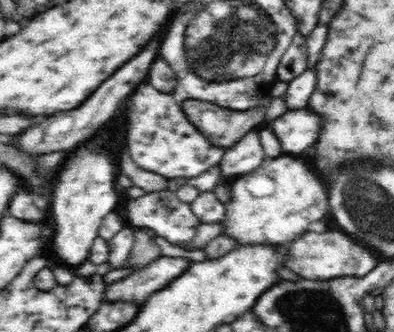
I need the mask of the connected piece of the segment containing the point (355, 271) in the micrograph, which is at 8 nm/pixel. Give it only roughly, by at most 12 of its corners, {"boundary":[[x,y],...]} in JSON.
{"boundary":[[306,232],[288,248],[302,279],[363,277],[377,260],[340,232]]}

